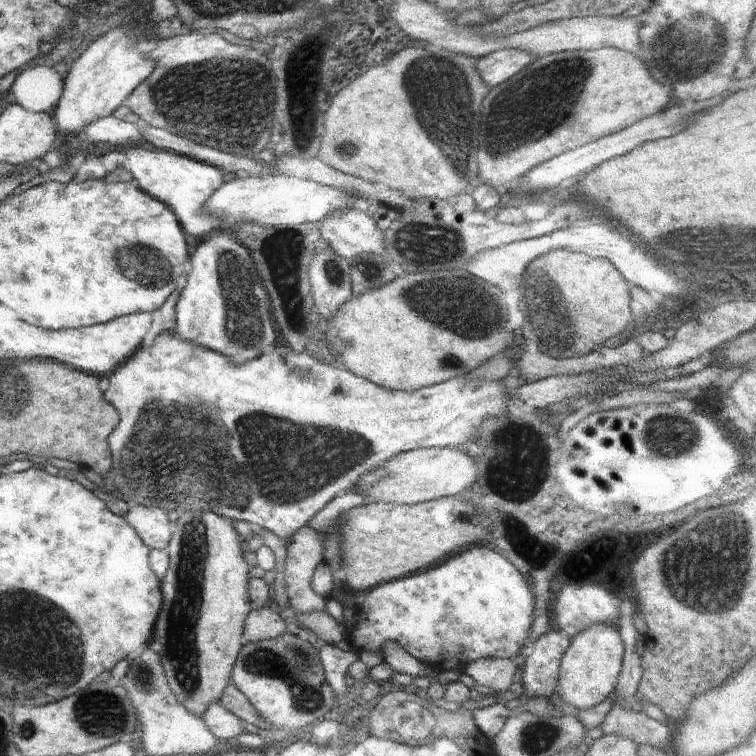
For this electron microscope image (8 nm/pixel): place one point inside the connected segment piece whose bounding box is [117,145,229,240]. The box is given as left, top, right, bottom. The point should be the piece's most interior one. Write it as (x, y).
(183, 184)

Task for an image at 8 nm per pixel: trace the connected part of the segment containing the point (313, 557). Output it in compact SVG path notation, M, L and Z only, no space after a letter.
M307 524L299 528L292 534L291 539L286 542L287 554L284 565L284 578L290 603L289 613L298 614L312 611L326 611L327 598L316 594L311 587L311 577L316 567L328 557L322 554L322 552L326 552L327 550L324 546L327 546L324 537Z

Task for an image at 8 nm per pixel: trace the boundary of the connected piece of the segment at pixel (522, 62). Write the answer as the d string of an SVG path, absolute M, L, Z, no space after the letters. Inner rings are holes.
M502 49L479 57L475 62L480 80L492 88L502 84L504 80L518 74L524 66L532 62L532 54L520 49Z

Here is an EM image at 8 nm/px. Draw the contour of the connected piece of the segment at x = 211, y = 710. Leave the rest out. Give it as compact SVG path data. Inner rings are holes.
M218 700L212 701L201 714L203 723L208 730L221 740L232 740L236 738L244 728L237 716L226 710Z

